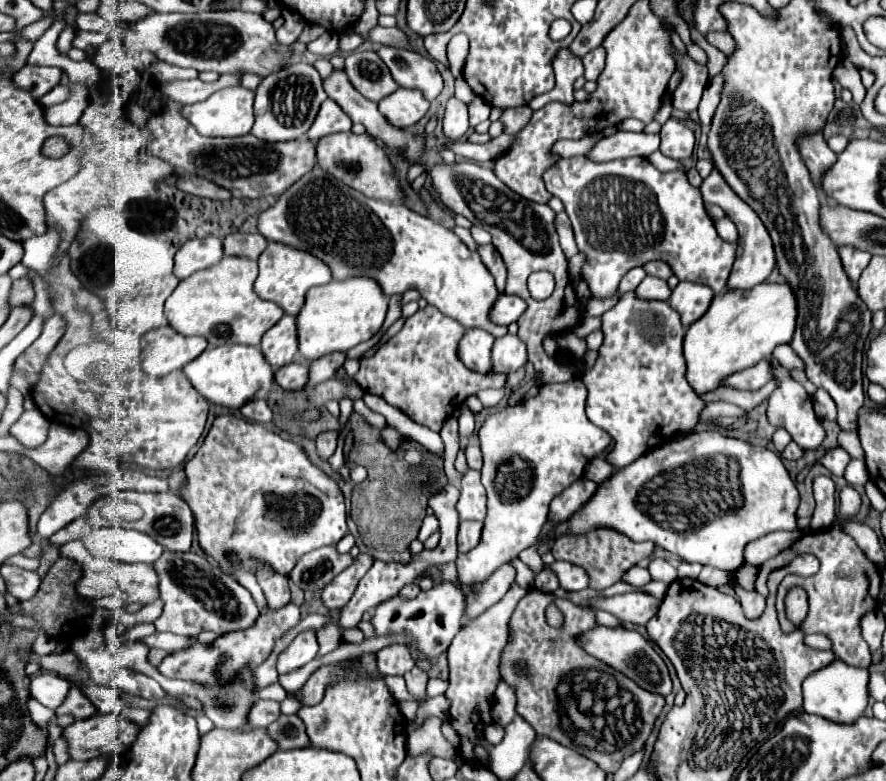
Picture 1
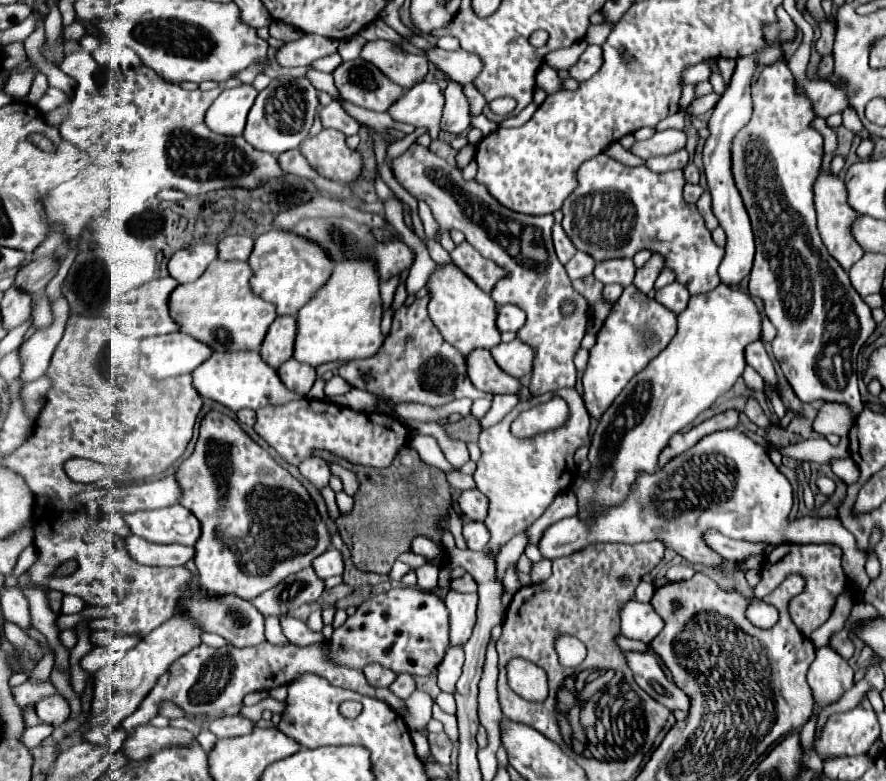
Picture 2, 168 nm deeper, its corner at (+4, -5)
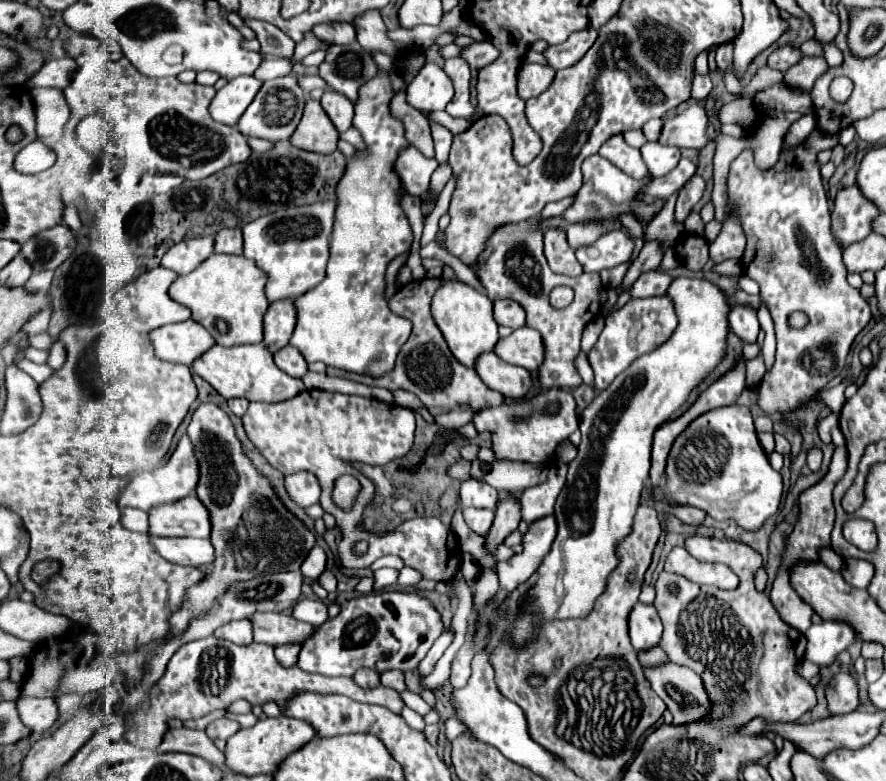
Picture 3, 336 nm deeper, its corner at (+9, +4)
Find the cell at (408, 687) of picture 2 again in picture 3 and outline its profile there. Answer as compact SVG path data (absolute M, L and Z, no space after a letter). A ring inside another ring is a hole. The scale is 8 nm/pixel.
M396 669L384 671L384 673L380 675L380 683L382 683L384 687L392 687L394 691L400 691L400 693L406 689L406 685L404 685L404 675L402 675L402 671L396 671Z

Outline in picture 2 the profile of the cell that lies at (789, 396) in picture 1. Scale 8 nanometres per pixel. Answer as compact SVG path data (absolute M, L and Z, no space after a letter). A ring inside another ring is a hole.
M761 340L747 346L745 358L747 358L747 364L749 364L751 368L755 368L755 370L761 374L761 378L771 386L771 392L775 392L777 396L781 396L779 378L777 378L777 374L775 374L773 362L771 362L771 358L769 358L769 354L767 354L767 350L765 350L765 346L763 346Z

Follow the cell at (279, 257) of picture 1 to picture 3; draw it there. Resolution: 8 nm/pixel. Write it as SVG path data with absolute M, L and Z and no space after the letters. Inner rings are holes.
M316 201L300 207L288 207L254 219L242 227L244 257L254 259L266 271L268 301L296 299L316 287L326 275L330 257L330 235L334 225L334 201Z

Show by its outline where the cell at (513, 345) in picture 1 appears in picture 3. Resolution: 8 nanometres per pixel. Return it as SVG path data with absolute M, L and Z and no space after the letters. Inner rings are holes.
M522 327L510 337L500 339L494 353L510 365L520 365L528 371L538 371L544 361L544 341L536 329Z

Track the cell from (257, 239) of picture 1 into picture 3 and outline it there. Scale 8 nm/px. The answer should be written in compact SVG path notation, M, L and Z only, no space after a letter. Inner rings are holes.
M240 227L222 229L216 235L216 253L242 255L242 231L240 231Z

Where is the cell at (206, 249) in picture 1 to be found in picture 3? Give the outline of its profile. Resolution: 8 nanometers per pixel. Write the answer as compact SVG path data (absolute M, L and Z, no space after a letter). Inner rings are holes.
M214 237L186 239L166 251L166 255L162 257L162 265L166 269L176 271L178 275L188 275L212 253L214 253Z

